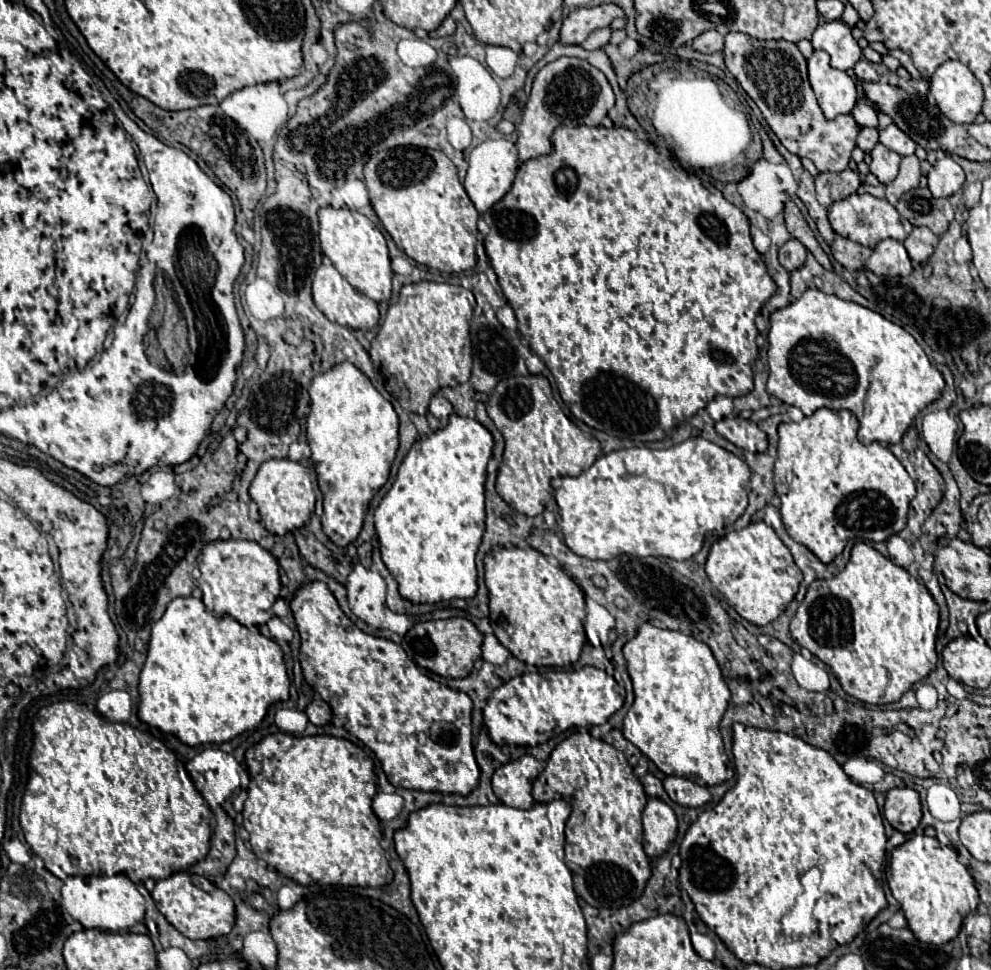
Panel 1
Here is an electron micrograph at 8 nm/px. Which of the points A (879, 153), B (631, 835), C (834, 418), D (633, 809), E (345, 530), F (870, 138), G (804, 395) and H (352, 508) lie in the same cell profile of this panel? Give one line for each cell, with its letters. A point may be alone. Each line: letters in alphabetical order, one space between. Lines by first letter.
A
B D
C
E H
F
G

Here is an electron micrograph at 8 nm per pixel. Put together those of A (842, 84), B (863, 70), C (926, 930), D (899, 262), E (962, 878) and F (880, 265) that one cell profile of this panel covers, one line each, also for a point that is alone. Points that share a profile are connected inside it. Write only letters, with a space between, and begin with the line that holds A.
A
B
C E
D F

